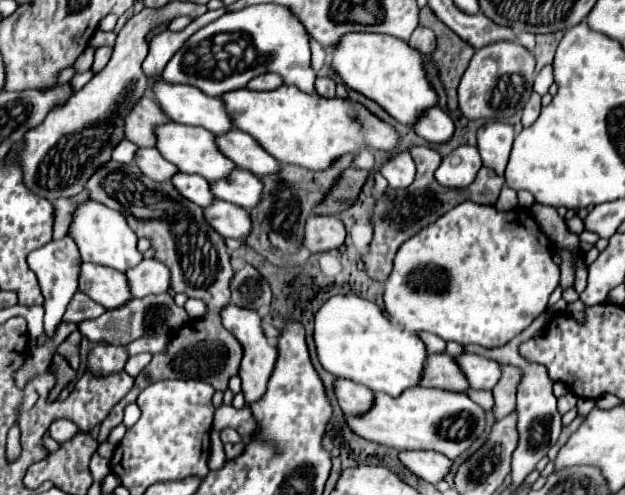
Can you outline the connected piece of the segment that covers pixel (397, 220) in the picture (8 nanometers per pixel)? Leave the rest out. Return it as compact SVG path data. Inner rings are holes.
M412 146L408 152L410 152L410 156L416 162L416 170L418 170L416 172L416 180L408 188L400 188L400 190L388 188L376 200L374 210L372 210L374 236L372 236L372 242L368 244L368 252L362 256L362 262L366 264L368 276L372 280L378 280L378 282L386 282L386 278L392 272L394 254L398 252L398 248L406 240L416 236L422 228L434 224L442 214L446 214L448 210L452 210L458 204L462 204L464 200L472 200L472 202L478 202L478 204L492 204L494 206L494 202L498 200L500 188L504 184L504 178L494 176L488 168L482 168L480 176L476 176L476 180L470 186L466 186L466 188L452 188L450 190L450 188L438 184L436 178L434 178L434 172L436 172L436 168L439 167L442 161L440 152L436 152L436 150L428 148L428 146Z

